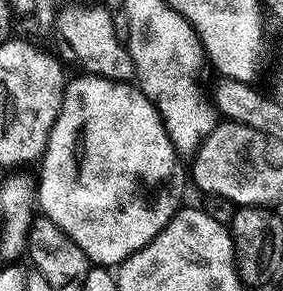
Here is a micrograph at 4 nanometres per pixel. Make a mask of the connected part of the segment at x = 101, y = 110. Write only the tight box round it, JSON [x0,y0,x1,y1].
[37,75,189,266]

